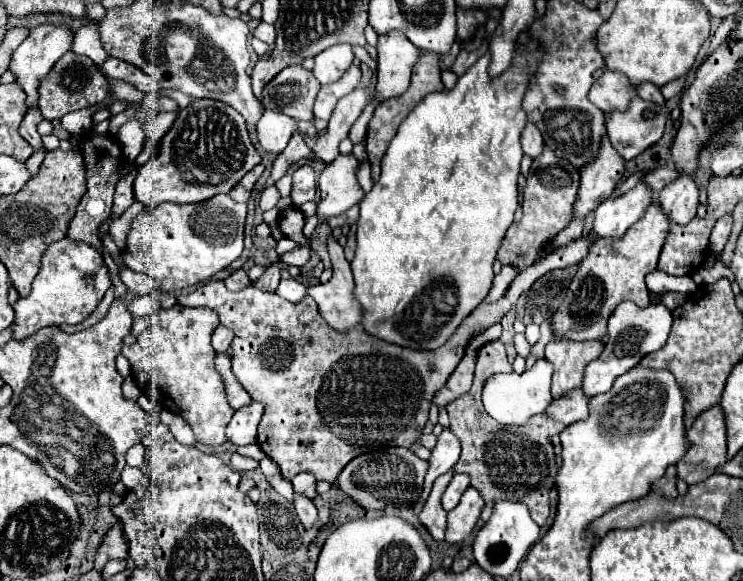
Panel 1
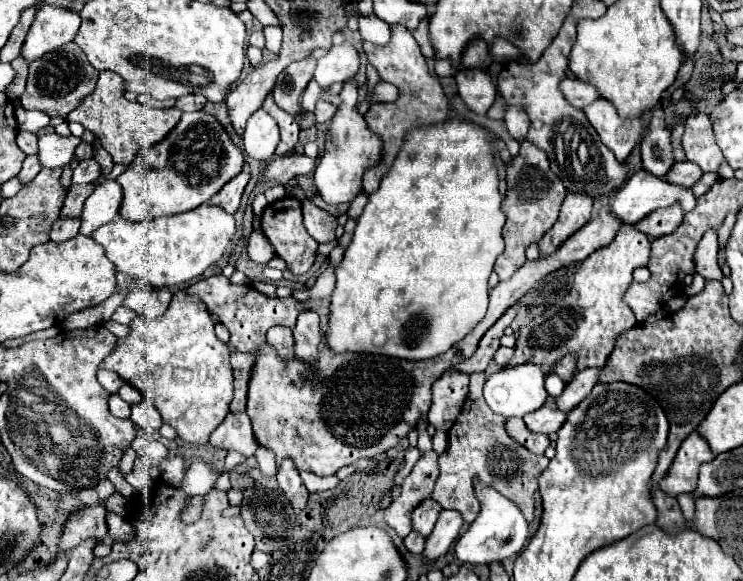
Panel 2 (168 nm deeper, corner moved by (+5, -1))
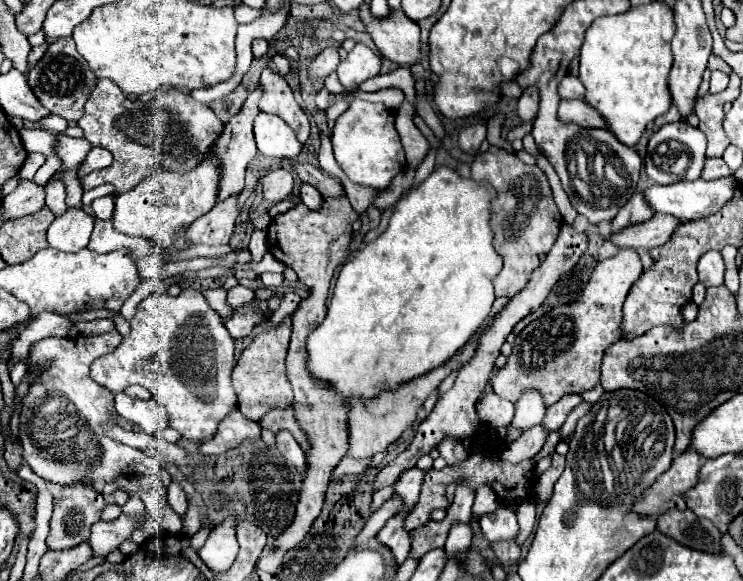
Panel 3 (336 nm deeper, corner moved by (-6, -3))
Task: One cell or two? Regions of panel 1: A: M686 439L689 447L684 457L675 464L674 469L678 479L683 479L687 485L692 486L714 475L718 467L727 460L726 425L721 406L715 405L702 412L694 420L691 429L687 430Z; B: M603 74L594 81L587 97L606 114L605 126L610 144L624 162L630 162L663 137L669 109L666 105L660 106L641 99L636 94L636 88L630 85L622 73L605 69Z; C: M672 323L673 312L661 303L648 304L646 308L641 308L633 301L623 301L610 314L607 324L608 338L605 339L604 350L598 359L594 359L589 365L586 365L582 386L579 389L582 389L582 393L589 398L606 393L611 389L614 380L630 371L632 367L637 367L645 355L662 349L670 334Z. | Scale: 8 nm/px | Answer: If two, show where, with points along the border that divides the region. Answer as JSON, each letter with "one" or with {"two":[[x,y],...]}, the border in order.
{"A":"one","B":{"two":[[635,93],[632,95],[626,108],[610,111],[606,114]]},"C":"one"}

